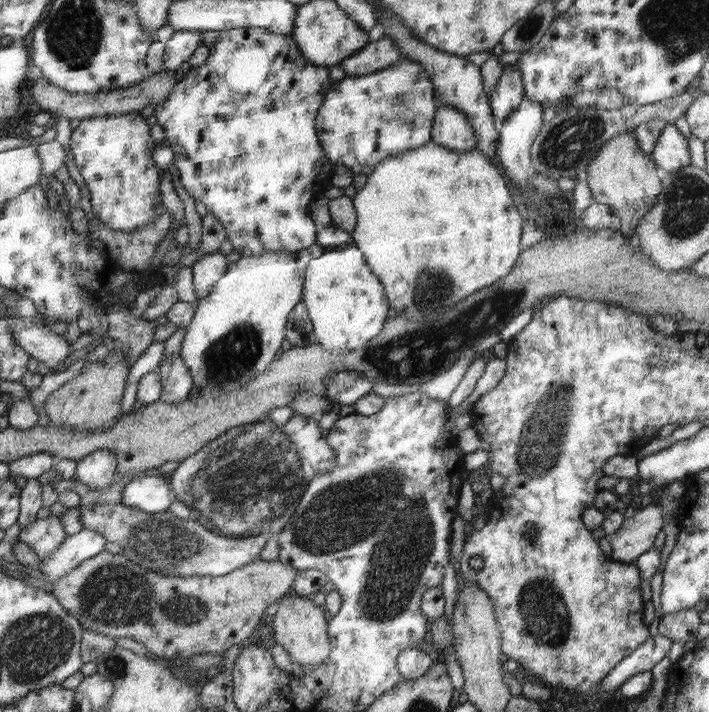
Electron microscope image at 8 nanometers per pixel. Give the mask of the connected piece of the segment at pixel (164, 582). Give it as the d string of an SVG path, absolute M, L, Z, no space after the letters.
M104 550L100 552L100 554L80 563L76 569L72 569L72 571L58 579L58 582L53 584L54 588L52 591L55 597L59 597L60 604L63 605L72 616L75 616L76 619L80 619L80 623L84 625L86 630L112 637L114 640L115 638L132 638L132 640L136 640L136 642L142 642L151 657L155 657L161 661L168 661L180 656L182 658L194 656L194 654L223 654L230 647L240 645L242 640L246 641L250 634L254 632L254 628L258 626L258 622L260 622L260 618L264 616L266 608L271 604L277 603L279 599L291 593L292 584L294 584L294 580L296 580L296 574L298 574L298 570L292 568L292 565L280 561L280 559L264 561L258 558L254 560L254 562L247 564L246 567L232 571L226 576L216 576L216 578L214 578L214 576L188 576L188 578L184 578L184 576L172 576L172 574L164 576L164 574L160 574L160 572L146 570L144 566L132 562L130 558L121 553L112 554Z

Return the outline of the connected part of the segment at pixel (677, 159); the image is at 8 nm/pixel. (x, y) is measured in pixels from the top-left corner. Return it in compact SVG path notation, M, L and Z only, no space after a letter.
M669 123L660 132L652 150L652 158L660 165L660 172L664 172L664 177L691 164L687 138L674 123Z

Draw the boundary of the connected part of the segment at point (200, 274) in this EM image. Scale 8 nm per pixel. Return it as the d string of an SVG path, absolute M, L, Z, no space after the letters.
M214 252L213 254L204 254L191 267L193 271L193 284L198 292L198 299L208 295L214 288L214 285L226 273L229 262L224 254Z

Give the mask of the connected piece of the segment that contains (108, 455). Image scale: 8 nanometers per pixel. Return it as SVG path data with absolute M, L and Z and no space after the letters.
M96 449L77 462L74 477L92 490L104 490L112 484L118 466L117 456L112 451Z

